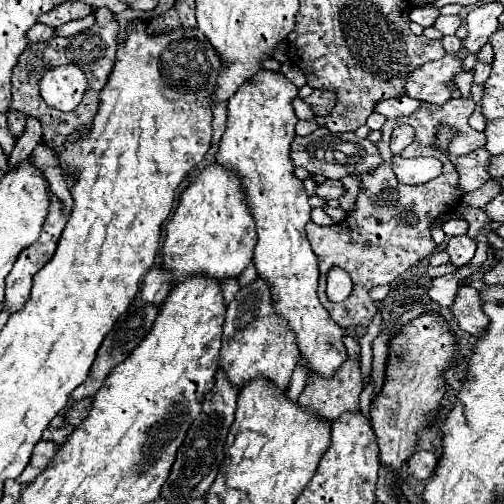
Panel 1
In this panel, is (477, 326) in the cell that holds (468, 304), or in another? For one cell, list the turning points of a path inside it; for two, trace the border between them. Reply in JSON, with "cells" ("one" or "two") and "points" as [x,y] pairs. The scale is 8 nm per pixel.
{"cells":"one","points":[[476,314]]}

